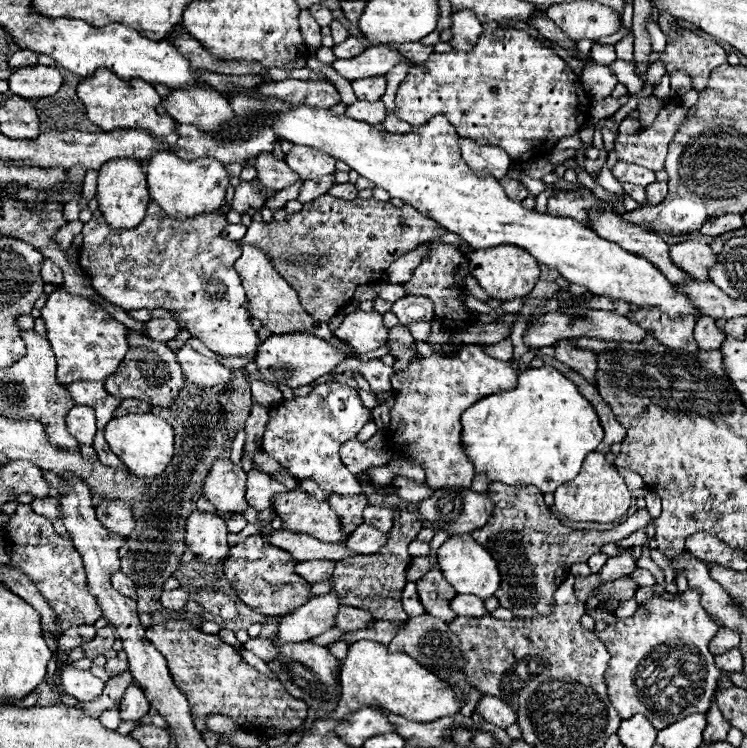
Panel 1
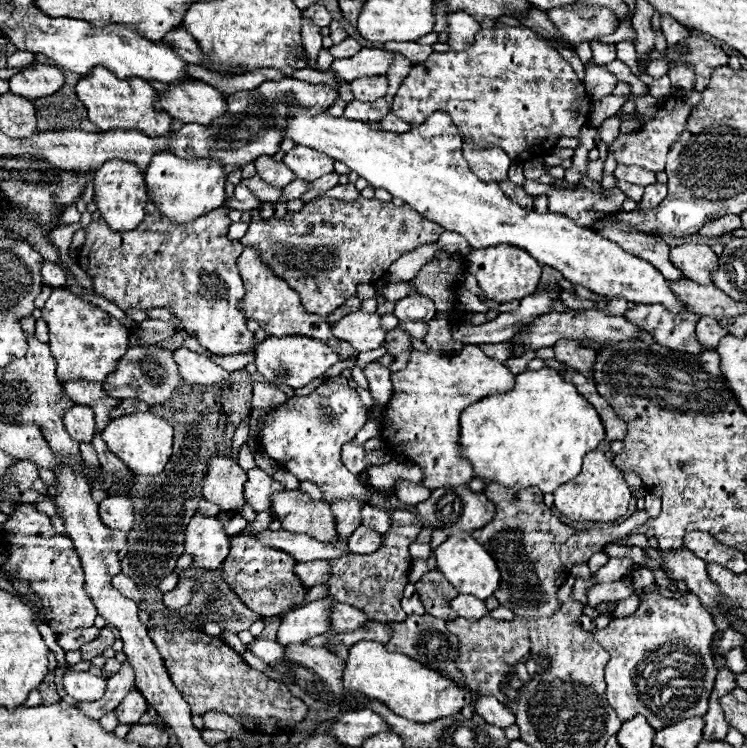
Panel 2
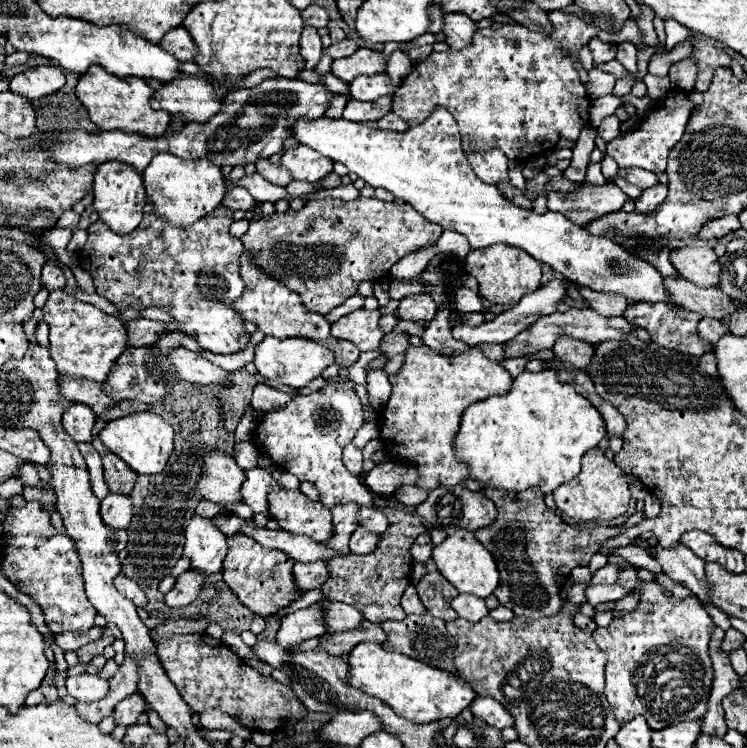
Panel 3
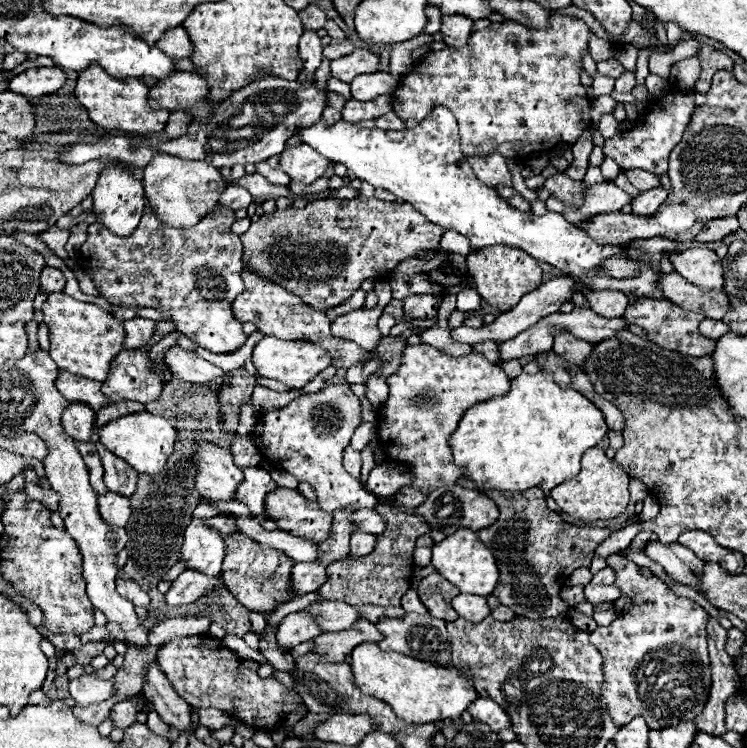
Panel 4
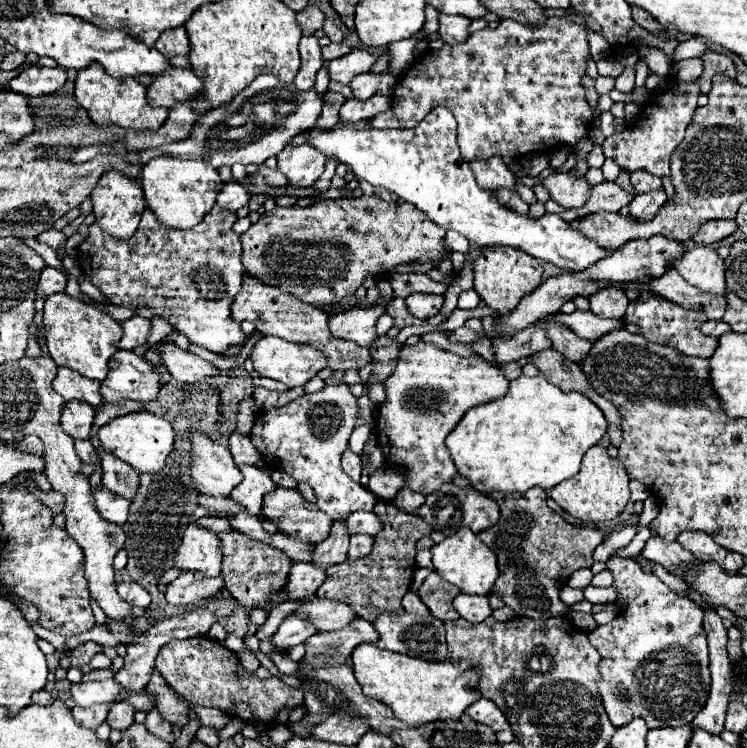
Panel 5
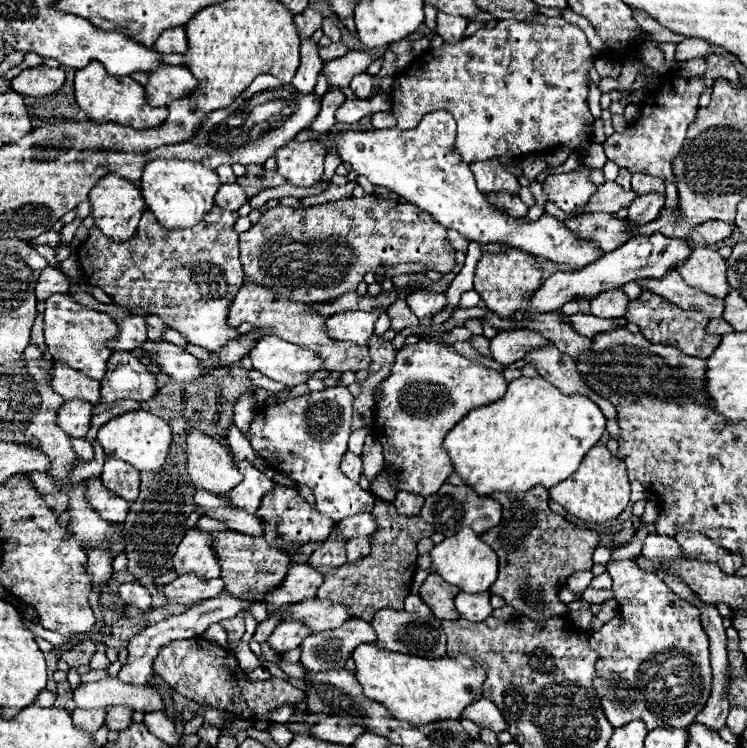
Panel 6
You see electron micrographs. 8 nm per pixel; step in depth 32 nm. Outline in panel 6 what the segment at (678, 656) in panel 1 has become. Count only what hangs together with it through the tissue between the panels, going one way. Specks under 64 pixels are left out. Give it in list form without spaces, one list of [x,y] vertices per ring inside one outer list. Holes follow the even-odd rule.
[[[632,560],[608,562],[608,574],[612,576],[614,600],[620,604],[618,614],[606,622],[598,632],[590,636],[590,648],[598,654],[594,688],[600,696],[600,704],[608,722],[618,728],[632,720],[644,720],[648,730],[660,726],[686,728],[694,722],[710,696],[712,688],[712,666],[710,666],[710,642],[700,624],[700,610],[686,600],[678,598],[656,574],[642,572]],[[676,676],[678,684],[664,690],[666,678]]]

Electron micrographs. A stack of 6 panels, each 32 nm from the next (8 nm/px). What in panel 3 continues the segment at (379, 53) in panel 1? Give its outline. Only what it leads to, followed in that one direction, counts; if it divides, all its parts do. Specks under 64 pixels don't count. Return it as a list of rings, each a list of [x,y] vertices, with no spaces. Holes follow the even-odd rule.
[[[360,48],[352,56],[332,62],[332,74],[348,84],[356,76],[362,76],[362,74],[372,76],[372,74],[380,74],[384,70],[386,70],[384,56],[380,52],[372,52],[368,48]]]

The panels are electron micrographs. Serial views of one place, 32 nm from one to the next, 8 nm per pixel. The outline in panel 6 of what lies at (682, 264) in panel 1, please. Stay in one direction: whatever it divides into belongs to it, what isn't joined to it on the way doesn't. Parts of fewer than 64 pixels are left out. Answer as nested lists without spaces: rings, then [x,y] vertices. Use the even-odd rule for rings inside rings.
[[[694,248],[690,258],[678,268],[680,276],[686,280],[688,286],[700,288],[712,296],[724,298],[728,294],[726,282],[726,260],[710,248]]]

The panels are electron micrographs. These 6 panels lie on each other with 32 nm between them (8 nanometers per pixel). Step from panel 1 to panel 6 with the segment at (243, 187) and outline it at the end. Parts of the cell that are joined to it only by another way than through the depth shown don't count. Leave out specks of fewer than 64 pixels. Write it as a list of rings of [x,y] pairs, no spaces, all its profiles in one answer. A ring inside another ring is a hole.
[[[222,184],[216,194],[216,204],[226,210],[238,210],[246,202],[248,200],[244,196],[244,190],[238,184]]]

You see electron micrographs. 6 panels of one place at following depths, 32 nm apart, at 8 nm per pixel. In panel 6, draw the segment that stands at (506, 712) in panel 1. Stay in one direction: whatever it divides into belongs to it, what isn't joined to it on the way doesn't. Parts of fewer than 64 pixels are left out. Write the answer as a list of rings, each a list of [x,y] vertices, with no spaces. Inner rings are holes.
[[[486,698],[474,702],[472,706],[468,706],[460,718],[466,718],[466,720],[472,720],[476,722],[480,728],[490,728],[494,732],[504,732],[508,728],[508,724],[504,722],[500,710]]]

